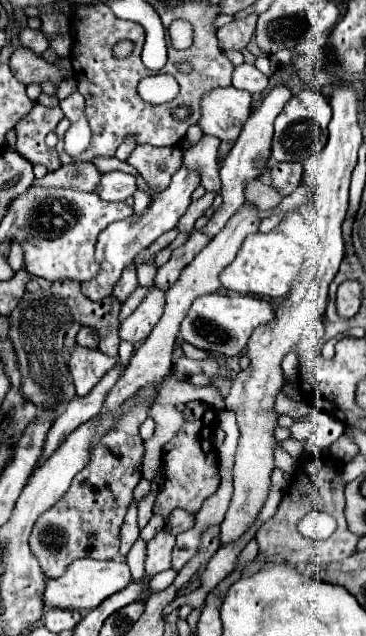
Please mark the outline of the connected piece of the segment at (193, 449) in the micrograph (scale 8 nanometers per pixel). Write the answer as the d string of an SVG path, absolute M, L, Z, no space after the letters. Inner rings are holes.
M189 402L183 414L185 414L185 426L181 426L181 430L163 448L167 482L155 500L155 512L163 514L165 518L173 508L185 508L187 512L195 514L201 508L203 500L211 496L219 486L217 452L211 446L203 446L201 438L197 436L201 434L201 420L215 420L215 412L205 402Z

